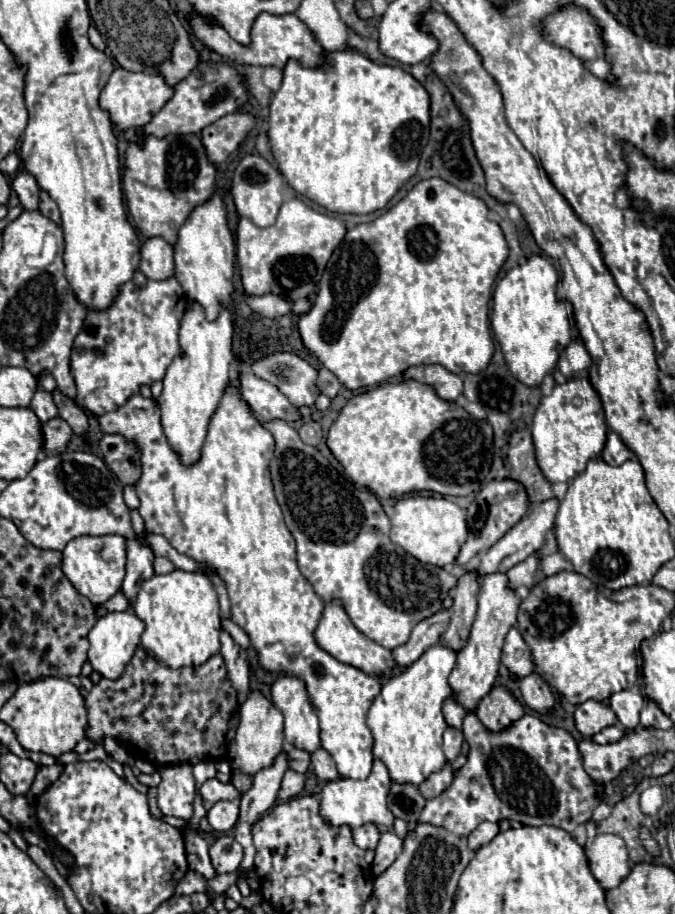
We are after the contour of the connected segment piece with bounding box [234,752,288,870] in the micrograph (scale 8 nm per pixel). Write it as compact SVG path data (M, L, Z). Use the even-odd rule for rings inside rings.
M282 752L270 768L260 770L252 778L252 788L248 788L248 792L244 792L240 798L240 816L238 816L238 822L234 828L234 840L238 844L242 844L242 848L244 848L244 860L240 866L244 870L254 866L256 850L254 850L252 832L250 832L252 824L274 806L274 802L278 798L282 776L286 770L288 770L288 758L286 758L286 752Z

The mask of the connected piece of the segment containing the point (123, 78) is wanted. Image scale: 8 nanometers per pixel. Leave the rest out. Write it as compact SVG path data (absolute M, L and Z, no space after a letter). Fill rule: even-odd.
M116 68L108 80L108 84L100 92L100 108L110 114L112 124L122 130L136 130L150 122L150 118L170 100L174 88L170 88L162 76L146 74L146 72L126 72L124 68Z

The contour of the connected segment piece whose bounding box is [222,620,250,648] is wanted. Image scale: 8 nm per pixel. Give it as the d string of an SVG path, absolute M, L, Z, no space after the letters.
M222 620L222 628L232 636L232 640L234 640L236 644L240 644L242 648L250 648L250 640L248 640L246 632L244 632L238 624L234 624L232 620Z

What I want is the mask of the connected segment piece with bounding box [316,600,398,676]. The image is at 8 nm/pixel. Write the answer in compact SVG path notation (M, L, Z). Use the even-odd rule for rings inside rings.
M332 600L326 604L324 608L324 614L320 618L320 624L316 628L316 642L320 644L320 648L324 648L328 654L332 654L336 660L344 662L344 664L350 664L366 674L376 674L376 676L390 676L392 670L398 666L394 662L394 656L390 650L382 648L380 644L376 644L374 640L366 638L362 632L358 632L350 618L346 616L342 604L338 600Z

